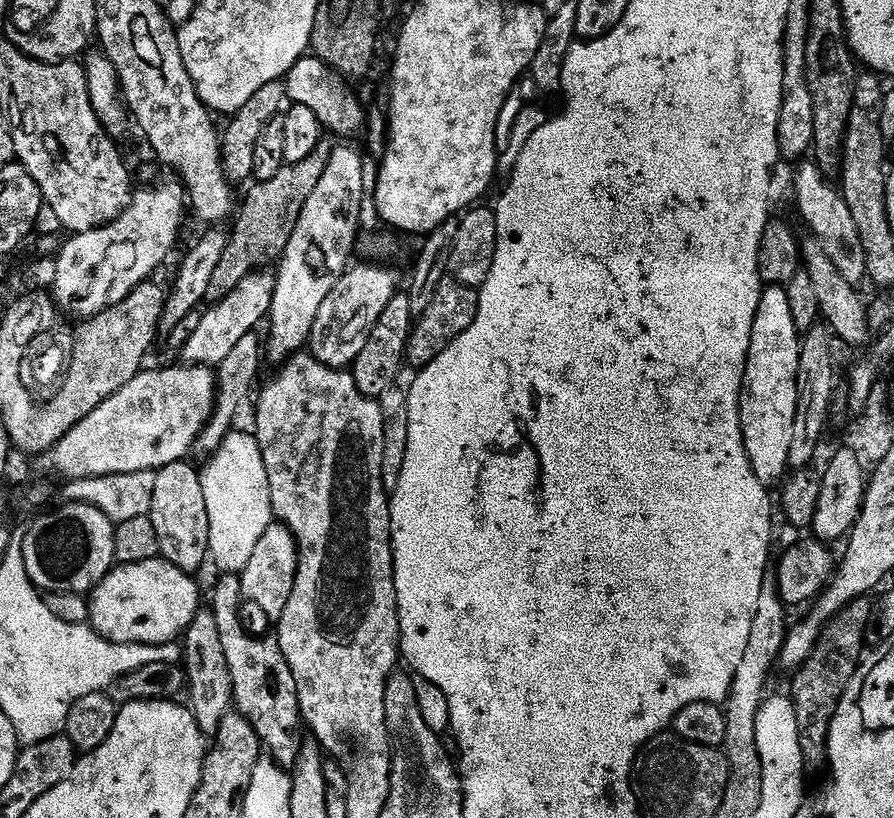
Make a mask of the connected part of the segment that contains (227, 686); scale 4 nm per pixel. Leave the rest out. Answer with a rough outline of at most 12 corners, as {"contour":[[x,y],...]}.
{"contour":[[211,607],[182,637],[187,707],[215,738],[233,711],[230,666]]}

